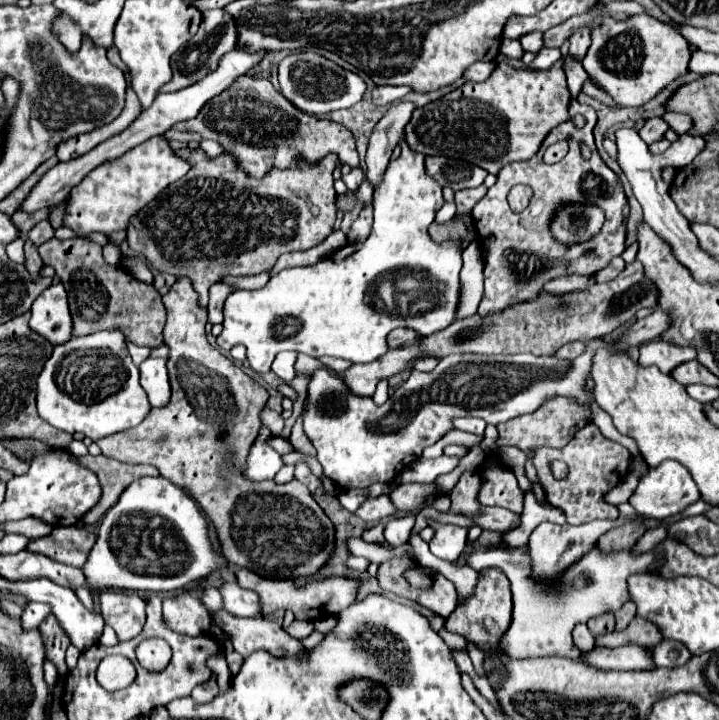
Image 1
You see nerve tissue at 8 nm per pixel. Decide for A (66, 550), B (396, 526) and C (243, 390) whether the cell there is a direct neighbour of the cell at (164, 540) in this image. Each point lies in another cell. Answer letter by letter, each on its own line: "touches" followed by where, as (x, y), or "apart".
A: touches (91, 549)
B: apart
C: touches (189, 494)

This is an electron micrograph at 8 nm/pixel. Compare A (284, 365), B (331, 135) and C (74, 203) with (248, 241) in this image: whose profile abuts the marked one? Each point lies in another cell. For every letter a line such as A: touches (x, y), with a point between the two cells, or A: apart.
A: apart
B: touches (279, 167)
C: touches (162, 190)

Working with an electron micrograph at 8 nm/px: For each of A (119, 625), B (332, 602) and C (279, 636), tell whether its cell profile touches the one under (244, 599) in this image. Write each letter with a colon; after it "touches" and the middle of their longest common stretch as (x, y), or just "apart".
A: apart
B: touches (255, 592)
C: touches (246, 617)

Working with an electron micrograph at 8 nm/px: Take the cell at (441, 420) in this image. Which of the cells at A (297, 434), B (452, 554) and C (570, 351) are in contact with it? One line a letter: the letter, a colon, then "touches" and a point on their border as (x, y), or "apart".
A: touches (307, 437)
B: apart
C: touches (570, 359)

